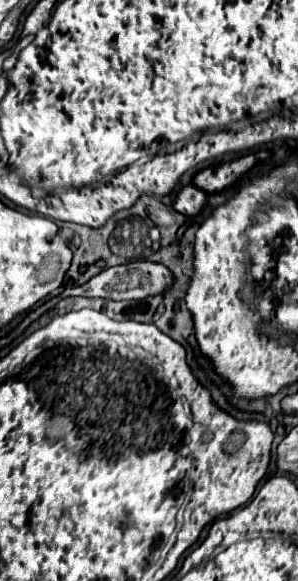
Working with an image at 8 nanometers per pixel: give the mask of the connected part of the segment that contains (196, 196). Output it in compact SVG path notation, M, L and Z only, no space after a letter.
M186 185L176 193L176 199L172 201L172 207L182 215L194 217L194 215L200 213L204 203L206 203L206 193L200 191L198 187L194 187L194 185Z

